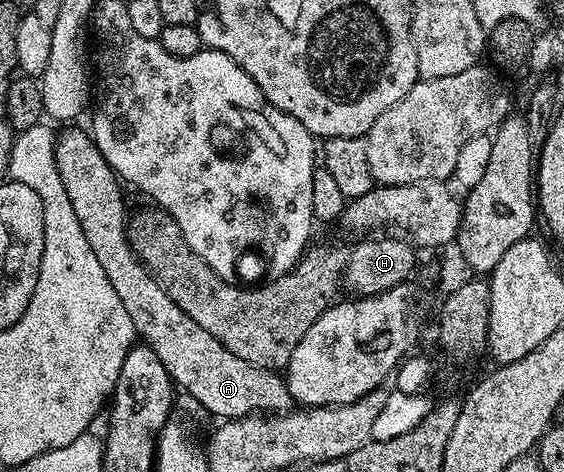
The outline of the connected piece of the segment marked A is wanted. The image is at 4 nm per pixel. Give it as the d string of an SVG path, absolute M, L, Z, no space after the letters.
M66 126L63 132L57 133L54 141L54 157L56 158L56 170L60 174L60 182L64 182L64 190L68 190L68 202L72 202L72 211L76 213L76 218L80 221L80 230L84 230L84 238L88 238L88 246L92 246L92 254L96 254L96 258L100 262L100 267L104 269L104 274L108 274L108 282L112 282L112 290L116 290L116 295L120 297L120 302L124 302L124 310L128 310L128 318L132 318L132 326L135 333L140 337L141 343L146 344L156 352L160 362L164 364L164 368L170 375L170 379L177 385L183 393L191 395L199 402L202 410L210 411L212 415L218 416L222 420L238 420L241 416L253 416L258 414L281 414L291 411L292 397L289 390L286 389L285 379L277 371L269 368L257 368L252 366L252 362L244 362L244 358L236 358L236 354L232 354L232 350L228 350L220 342L216 342L216 338L212 338L212 334L208 334L208 330L203 330L200 326L196 326L196 322L192 322L192 318L188 318L188 314L184 314L184 310L180 310L180 306L176 306L176 302L172 302L172 298L168 298L168 294L164 294L164 290L160 286L160 282L156 282L156 278L150 276L150 271L138 259L138 253L135 245L126 237L126 202L122 198L123 185L120 178L112 170L112 166L108 166L108 162L104 158L104 154L100 154L100 150L94 144L93 135L89 131L74 128L78 126Z

